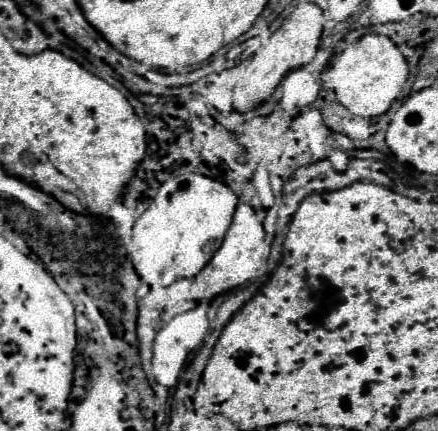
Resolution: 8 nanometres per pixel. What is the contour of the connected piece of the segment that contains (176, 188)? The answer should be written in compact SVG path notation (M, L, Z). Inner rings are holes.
M189 172L167 178L133 226L127 254L135 272L149 286L169 286L179 276L195 276L221 246L237 204L239 198L227 184L205 174Z

